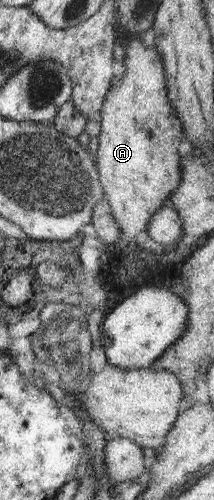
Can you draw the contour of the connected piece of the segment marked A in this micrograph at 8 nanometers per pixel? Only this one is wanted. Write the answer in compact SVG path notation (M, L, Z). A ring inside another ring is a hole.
M133 36L125 48L125 76L118 88L112 88L106 94L103 108L100 112L102 129L98 140L100 148L97 153L99 179L103 186L104 196L110 204L110 212L114 223L122 233L122 239L128 240L131 246L140 248L136 238L142 232L148 232L151 217L154 217L162 204L169 203L170 194L178 188L181 174L181 158L178 154L182 142L183 127L174 115L171 102L167 96L165 82L166 72L162 64L162 56L158 50L147 46L143 36Z

